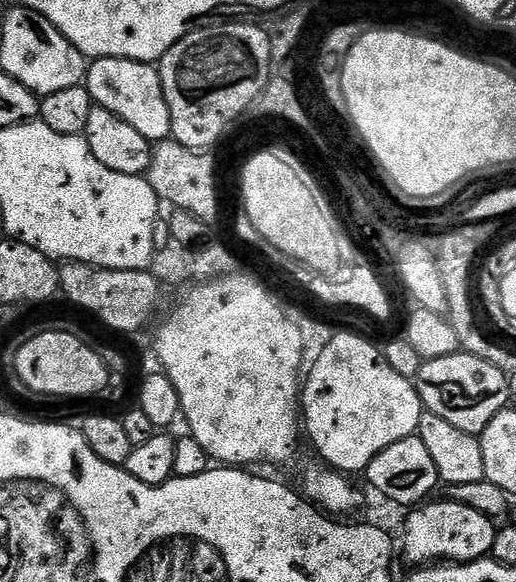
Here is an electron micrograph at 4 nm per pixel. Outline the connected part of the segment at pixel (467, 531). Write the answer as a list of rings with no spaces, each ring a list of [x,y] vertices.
[[[438,499],[423,503],[409,513],[406,533],[400,541],[400,552],[406,555],[410,566],[429,566],[435,562],[470,564],[489,557],[496,531],[495,521],[480,514],[480,510],[472,510],[472,506],[464,506],[455,500]]]

